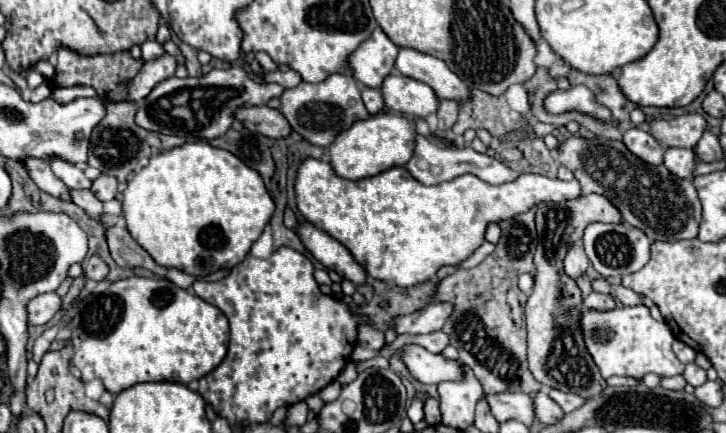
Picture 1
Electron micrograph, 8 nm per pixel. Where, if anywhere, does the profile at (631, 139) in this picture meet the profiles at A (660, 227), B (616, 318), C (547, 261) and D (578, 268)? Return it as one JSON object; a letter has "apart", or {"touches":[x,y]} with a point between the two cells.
{"A":{"touches":[638,156]},"B":"apart","C":"apart","D":"apart"}

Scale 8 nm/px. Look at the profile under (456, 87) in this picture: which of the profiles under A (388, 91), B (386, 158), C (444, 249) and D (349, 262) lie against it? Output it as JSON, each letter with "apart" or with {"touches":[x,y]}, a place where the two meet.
{"A":{"touches":[421,82]},"B":"apart","C":"apart","D":"apart"}

